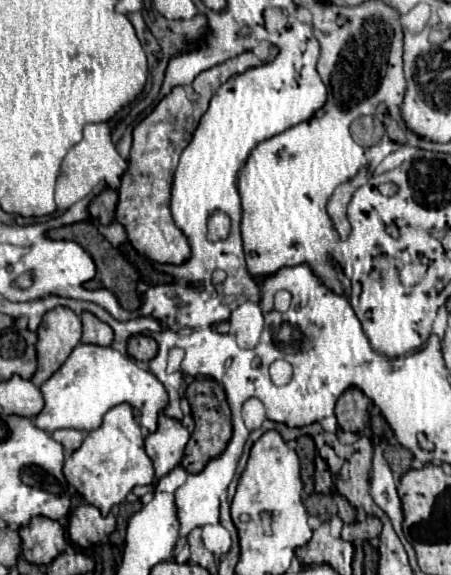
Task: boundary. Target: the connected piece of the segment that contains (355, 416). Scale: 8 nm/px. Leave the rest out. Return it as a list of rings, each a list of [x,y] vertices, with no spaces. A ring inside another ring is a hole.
[[[354,386],[344,390],[344,394],[336,402],[336,418],[340,428],[350,432],[362,432],[370,422],[368,404],[370,400],[364,396],[362,390]]]

